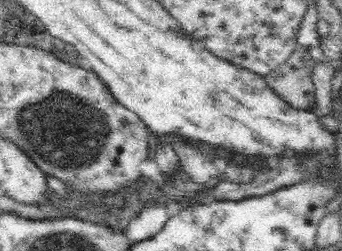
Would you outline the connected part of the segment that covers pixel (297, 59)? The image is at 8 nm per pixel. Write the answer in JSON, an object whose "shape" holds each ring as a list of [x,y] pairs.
{"shape":[[[298,48],[284,65],[264,76],[265,83],[291,107],[307,111],[316,100],[311,80],[315,64],[309,51]]]}

